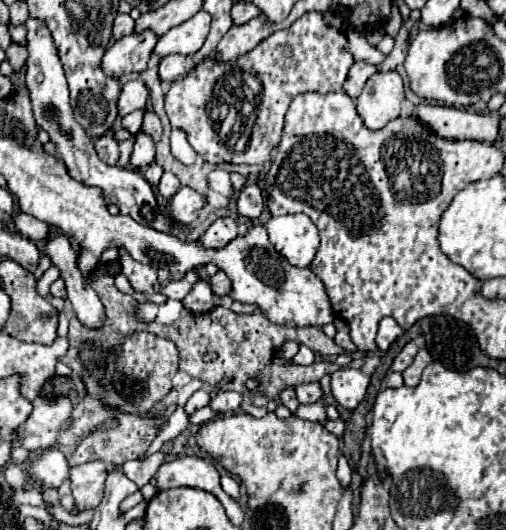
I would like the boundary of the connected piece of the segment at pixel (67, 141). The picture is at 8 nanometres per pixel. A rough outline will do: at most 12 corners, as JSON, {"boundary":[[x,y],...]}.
{"boundary":[[29,18],[27,88],[69,176],[169,232],[151,184],[109,166],[69,104],[49,28]]}

